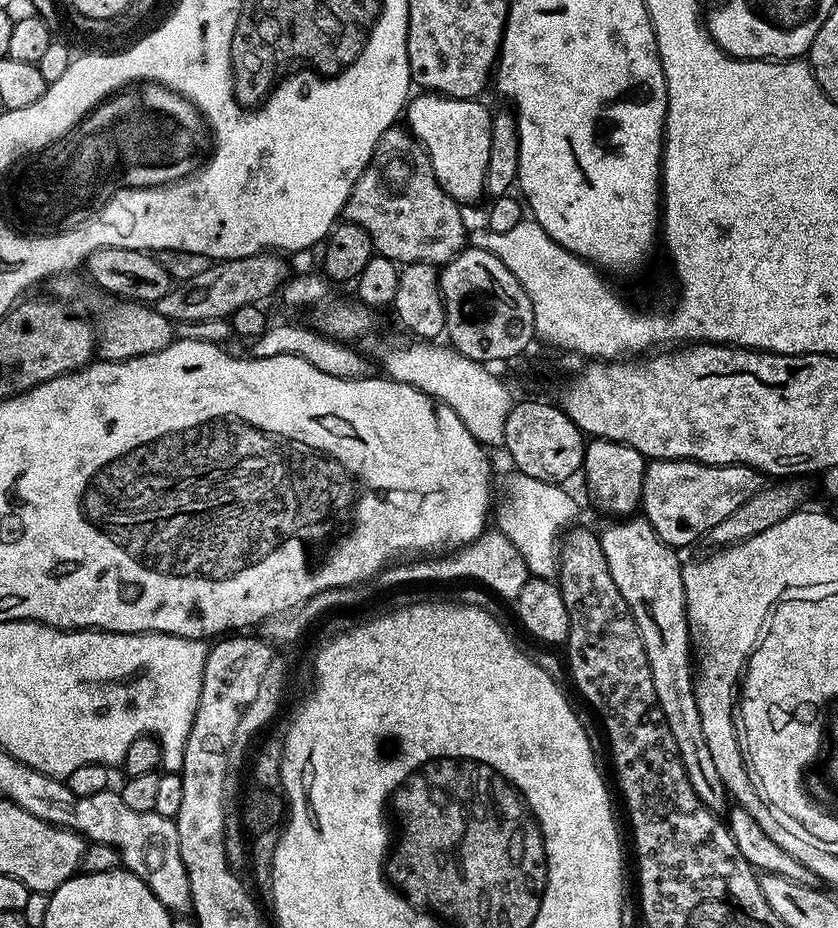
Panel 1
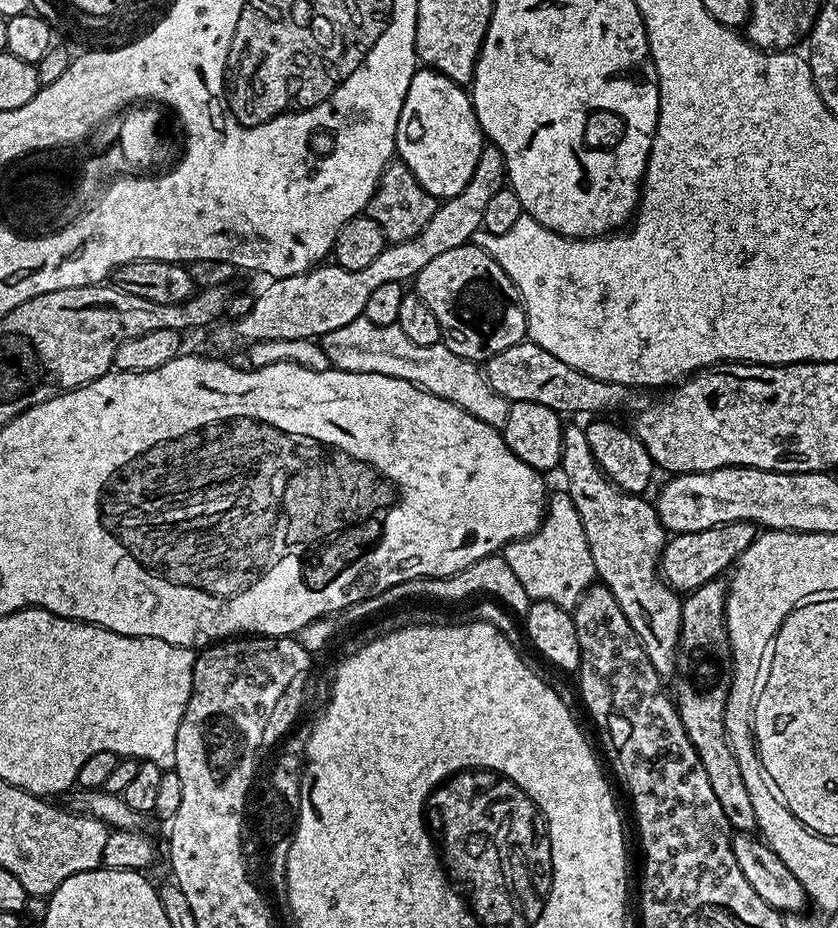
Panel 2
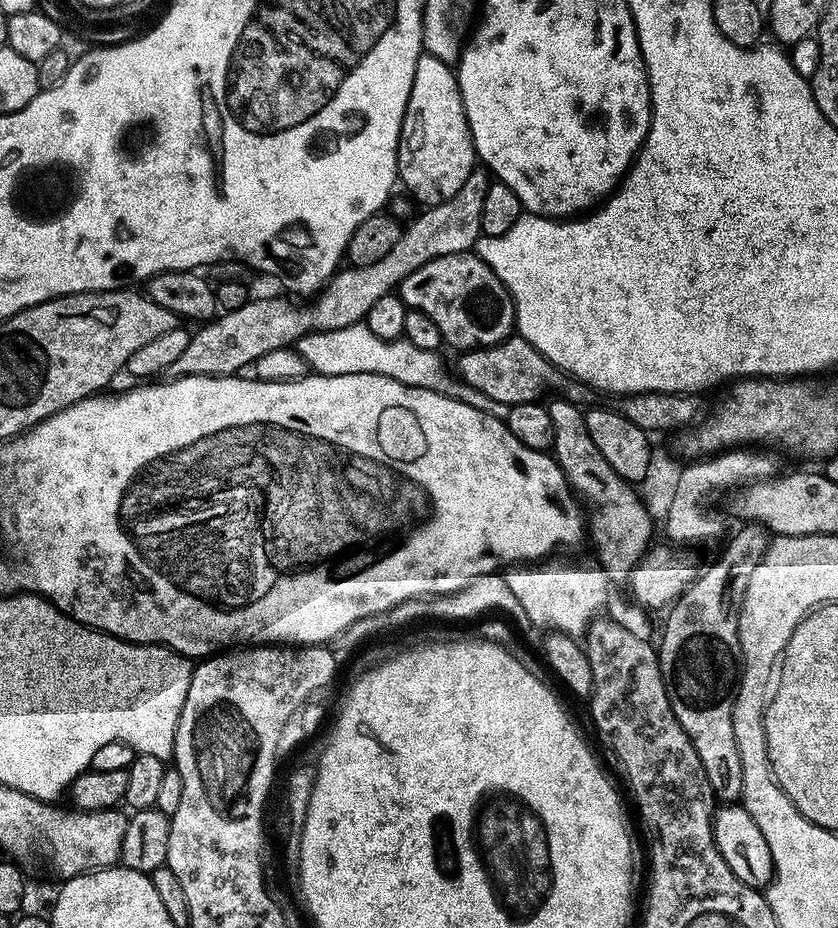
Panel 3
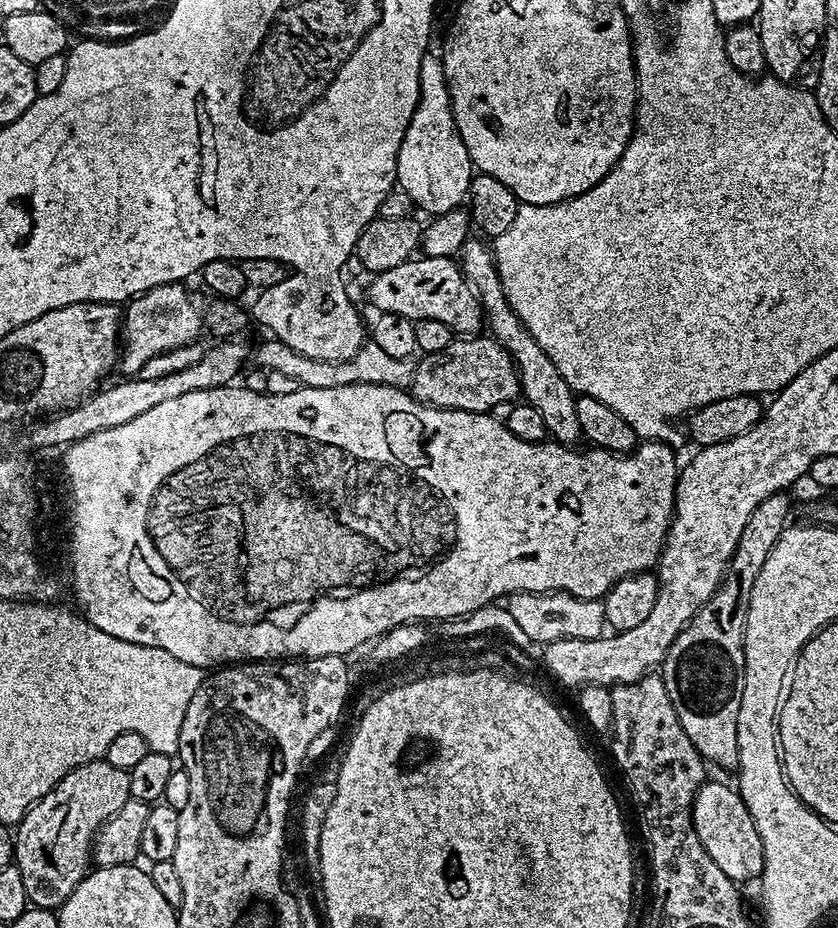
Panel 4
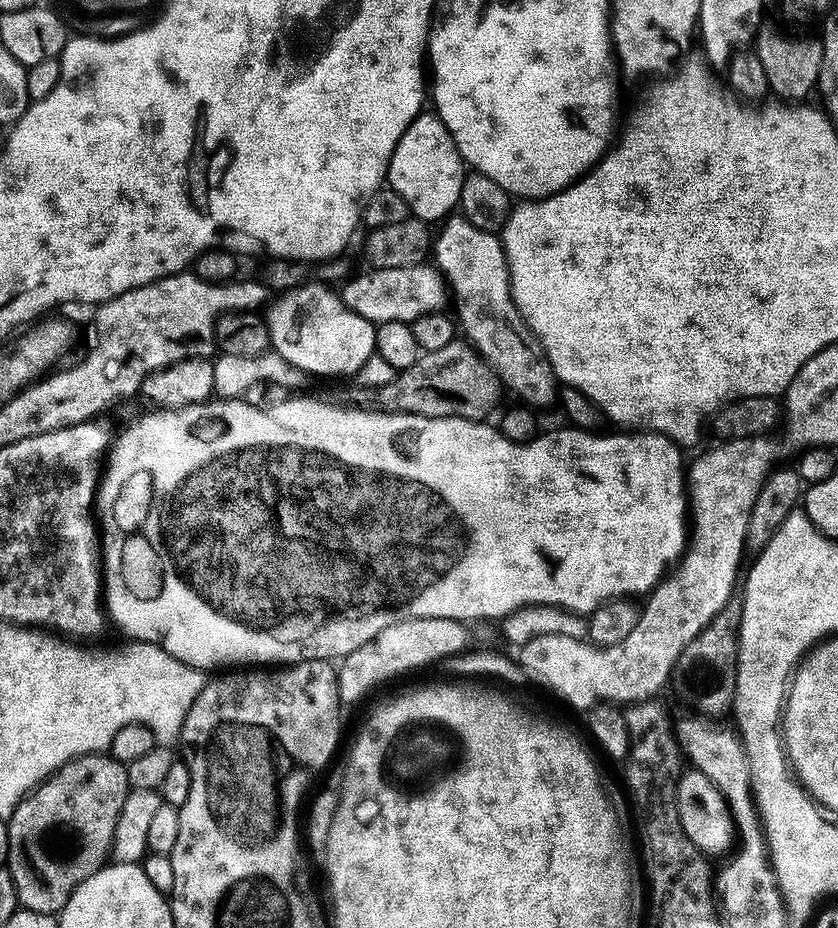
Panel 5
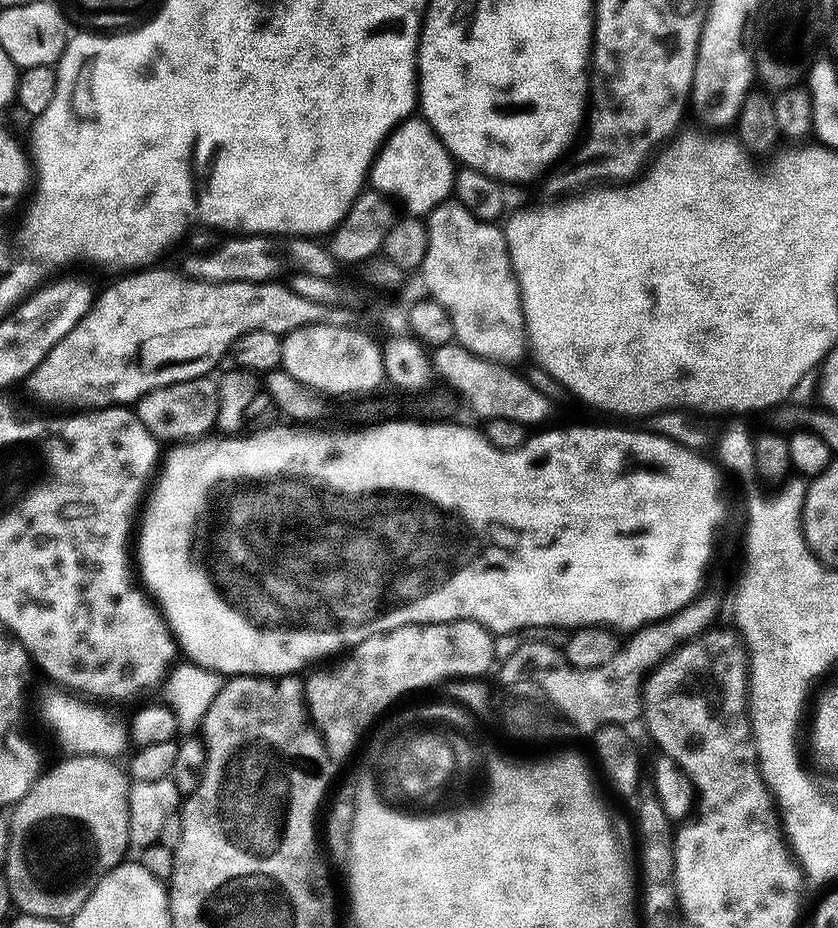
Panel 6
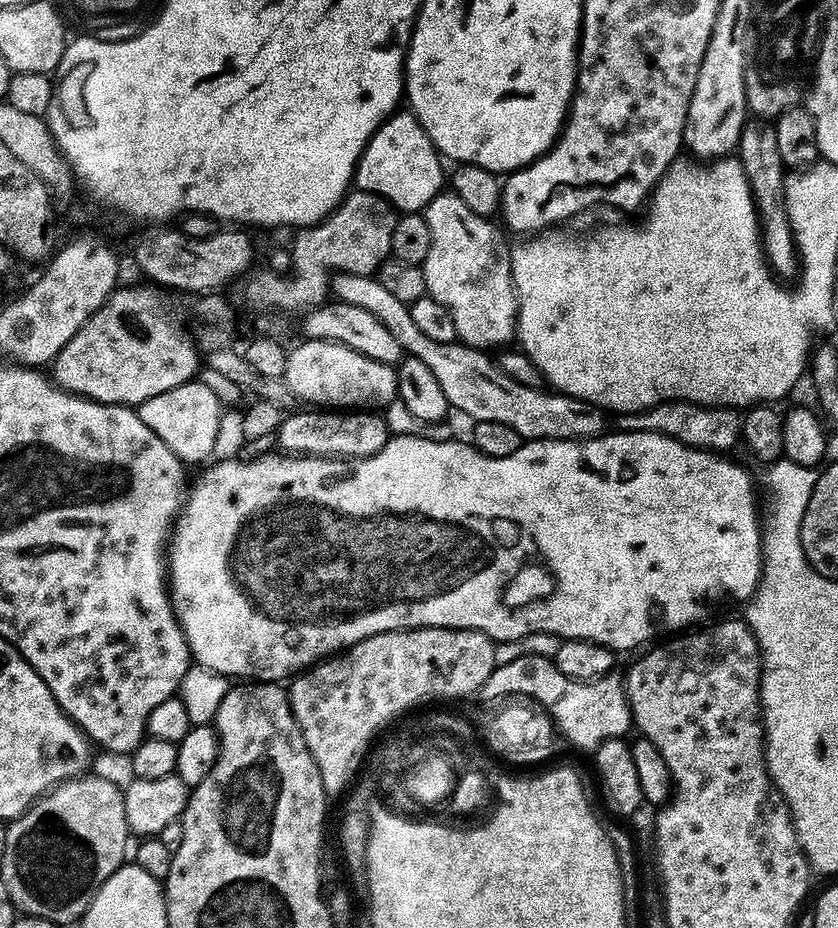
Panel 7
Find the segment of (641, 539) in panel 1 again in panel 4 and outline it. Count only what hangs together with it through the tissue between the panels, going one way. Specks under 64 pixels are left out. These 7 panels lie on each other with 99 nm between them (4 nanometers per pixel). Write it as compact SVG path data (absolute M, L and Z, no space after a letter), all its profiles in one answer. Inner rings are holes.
M469 238L462 245L458 253L458 263L460 271L464 277L476 289L480 295L480 305L484 307L486 317L486 328L492 339L499 342L505 350L512 356L512 361L516 363L516 373L520 375L520 390L523 399L538 414L542 414L543 420L546 421L549 437L555 443L565 446L579 445L582 440L582 433L578 422L578 410L576 409L577 393L562 378L560 365L555 359L550 357L549 349L538 346L535 336L532 335L531 328L527 328L520 321L518 314L510 306L506 294L502 290L502 282L498 278L496 269L496 259L492 257L492 249L483 239Z

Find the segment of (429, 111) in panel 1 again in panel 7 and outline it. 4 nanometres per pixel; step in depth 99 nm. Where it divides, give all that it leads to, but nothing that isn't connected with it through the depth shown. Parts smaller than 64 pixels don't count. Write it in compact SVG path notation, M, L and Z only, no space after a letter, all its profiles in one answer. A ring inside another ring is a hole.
M397 110L377 128L376 133L370 137L356 161L354 184L361 192L371 192L383 196L393 209L404 214L416 214L427 208L429 201L439 193L446 184L446 168L442 165L442 157L436 151L432 140L424 133L423 126L408 110Z

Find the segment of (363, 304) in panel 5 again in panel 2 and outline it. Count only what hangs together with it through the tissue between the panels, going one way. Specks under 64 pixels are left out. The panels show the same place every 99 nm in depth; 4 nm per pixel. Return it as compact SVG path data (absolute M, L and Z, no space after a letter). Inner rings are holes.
M475 242L455 246L432 258L414 277L412 286L415 286L414 294L430 310L430 314L438 318L442 342L454 354L458 354L461 361L486 362L494 354L502 354L502 350L510 350L510 346L521 344L529 335L530 313L524 309L519 290L514 282L510 282L506 270L502 270L502 266L498 266L498 262L494 262L494 258L490 258L490 254L483 252Z

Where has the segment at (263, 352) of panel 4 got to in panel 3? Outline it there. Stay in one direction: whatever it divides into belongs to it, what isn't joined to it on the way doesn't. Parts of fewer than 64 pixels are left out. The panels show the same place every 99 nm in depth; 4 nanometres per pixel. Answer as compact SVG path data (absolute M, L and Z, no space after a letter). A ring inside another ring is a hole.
M361 322L329 332L315 330L307 332L305 336L296 340L294 349L279 348L270 351L256 360L256 364L260 380L299 380L309 375L310 369L317 376L378 374L386 378L394 378L408 388L429 388L435 392L458 397L467 404L473 403L473 393L468 390L460 392L461 385L454 379L449 365L448 368L444 365L444 360L440 355L439 351L418 350L418 346L414 346L403 338L398 340L378 338L375 334L370 334L367 326ZM307 363L312 368L308 368Z

